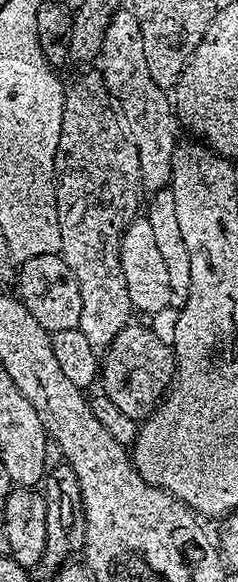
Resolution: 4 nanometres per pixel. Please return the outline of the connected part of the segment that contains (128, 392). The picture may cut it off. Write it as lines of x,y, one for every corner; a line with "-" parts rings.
133,321
116,335
114,352
120,358
124,375
112,375
108,379
108,395
112,403
128,419
143,421
160,406
176,378
176,352
164,343
148,327
139,327

